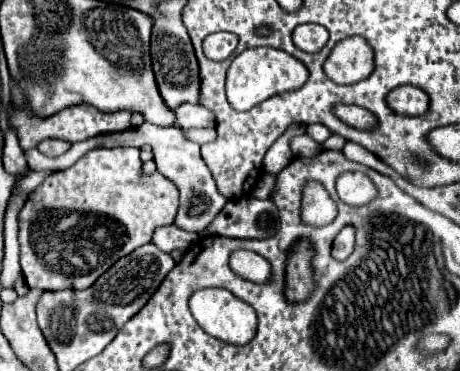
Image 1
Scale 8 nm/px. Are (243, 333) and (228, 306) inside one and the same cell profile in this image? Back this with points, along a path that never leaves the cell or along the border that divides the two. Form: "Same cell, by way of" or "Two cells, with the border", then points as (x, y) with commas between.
Same cell, by way of (238, 320)

